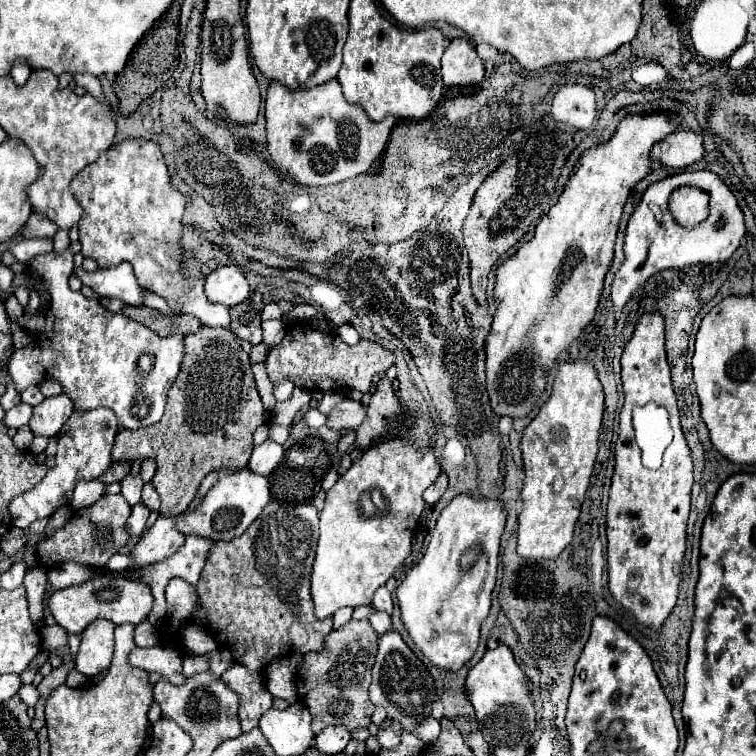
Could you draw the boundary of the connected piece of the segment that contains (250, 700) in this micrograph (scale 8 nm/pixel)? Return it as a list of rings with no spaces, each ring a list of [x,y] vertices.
[[[233,664],[223,672],[223,678],[241,696],[241,730],[249,732],[259,724],[259,718],[271,708],[271,696],[265,686],[265,676],[261,672],[249,672],[243,664]]]

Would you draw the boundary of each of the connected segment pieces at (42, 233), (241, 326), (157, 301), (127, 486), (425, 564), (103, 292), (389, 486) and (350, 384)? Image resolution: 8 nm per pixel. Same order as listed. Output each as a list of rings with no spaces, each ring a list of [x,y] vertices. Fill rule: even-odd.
[[[31,214],[27,224],[23,226],[23,238],[53,238],[59,230],[57,224],[47,220],[43,214]]]
[[[253,292],[245,304],[231,308],[231,330],[237,338],[249,340],[251,344],[261,342],[261,312],[263,312],[263,294]]]
[[[151,290],[145,292],[145,306],[155,308],[155,310],[161,310],[161,312],[167,312],[167,314],[179,314],[179,310],[167,306],[167,302],[161,296],[157,296],[155,292],[151,292]]]
[[[127,474],[123,480],[121,480],[121,494],[123,498],[135,506],[139,500],[141,500],[141,488],[143,488],[143,480],[141,480],[141,474]]]
[[[459,494],[441,512],[425,556],[397,588],[403,624],[437,668],[459,670],[479,644],[479,626],[491,608],[505,518],[497,498]]]
[[[121,262],[119,266],[99,268],[95,272],[85,272],[83,268],[73,270],[73,274],[89,288],[93,288],[99,296],[119,298],[129,306],[143,306],[143,288],[133,276],[133,266],[129,262]]]
[[[391,436],[369,446],[361,458],[339,476],[335,486],[327,492],[325,506],[319,512],[319,542],[311,576],[311,596],[319,620],[333,616],[343,606],[357,608],[371,604],[375,590],[383,586],[411,554],[411,536],[425,508],[423,492],[439,474],[441,466],[433,446],[421,446],[413,440]]]
[[[287,322],[285,332],[287,334],[281,344],[271,348],[265,360],[265,368],[273,384],[291,380],[295,386],[307,390],[327,392],[339,388],[355,388],[361,392],[369,392],[373,376],[385,374],[385,370],[395,362],[393,352],[371,340],[359,340],[355,346],[349,346],[339,336],[317,332],[305,322]]]

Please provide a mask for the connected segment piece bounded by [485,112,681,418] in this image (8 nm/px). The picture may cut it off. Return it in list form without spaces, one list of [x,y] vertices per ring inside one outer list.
[[[653,112],[645,116],[625,116],[619,122],[615,134],[605,144],[589,148],[579,156],[563,194],[559,196],[557,204],[551,206],[547,216],[539,220],[533,238],[521,244],[519,250],[497,268],[497,312],[493,316],[493,326],[485,344],[487,392],[495,414],[511,418],[527,416],[545,392],[545,376],[555,358],[563,350],[567,350],[571,342],[581,334],[581,330],[593,320],[603,290],[603,278],[613,260],[613,246],[623,204],[629,198],[633,186],[643,180],[651,170],[659,168],[659,164],[651,160],[651,146],[673,130],[677,130],[679,124],[679,116],[663,112]]]

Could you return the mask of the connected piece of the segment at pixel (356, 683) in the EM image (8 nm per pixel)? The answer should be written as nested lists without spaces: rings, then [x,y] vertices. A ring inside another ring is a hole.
[[[351,620],[345,626],[329,632],[325,648],[321,652],[309,652],[303,656],[303,668],[299,678],[303,680],[303,700],[312,711],[312,730],[319,734],[331,724],[341,724],[349,732],[355,728],[367,728],[375,710],[369,700],[371,668],[377,654],[377,634],[367,620]]]

